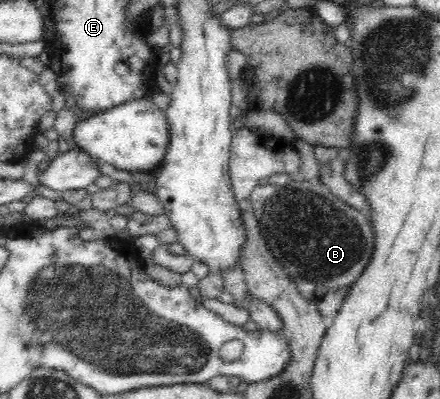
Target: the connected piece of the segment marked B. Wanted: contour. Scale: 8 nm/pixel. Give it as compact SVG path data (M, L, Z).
M319 180L291 181L288 186L273 185L269 182L266 186L256 186L249 199L258 222L258 231L270 254L282 267L284 274L294 281L296 290L299 290L304 300L312 305L326 294L351 285L372 256L374 237L366 212L341 201Z

